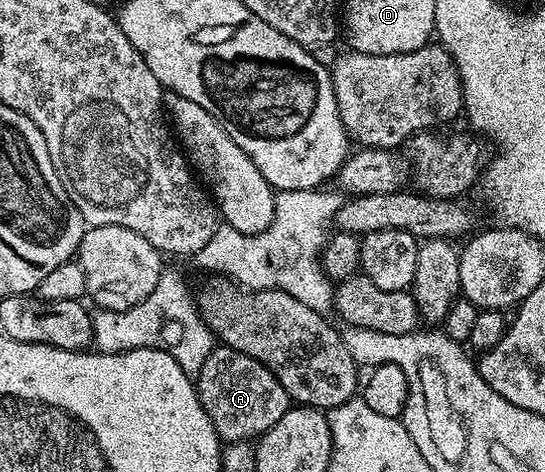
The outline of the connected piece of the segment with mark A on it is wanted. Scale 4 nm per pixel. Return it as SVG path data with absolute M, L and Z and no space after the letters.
M222 344L216 345L206 357L201 372L195 376L195 383L202 407L224 443L259 437L277 424L292 405L281 382L263 364Z

